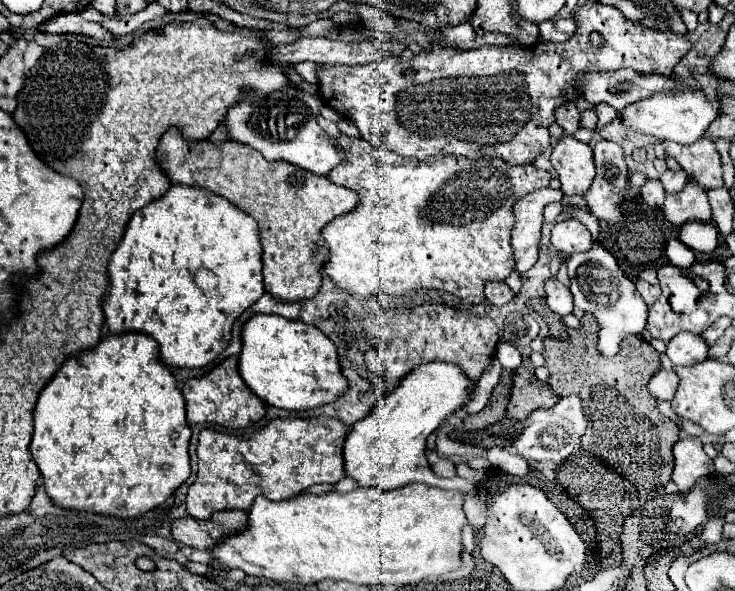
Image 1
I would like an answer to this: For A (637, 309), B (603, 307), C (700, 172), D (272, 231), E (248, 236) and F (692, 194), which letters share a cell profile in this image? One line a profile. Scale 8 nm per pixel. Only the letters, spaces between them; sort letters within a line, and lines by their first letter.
A B
C
D
E
F

